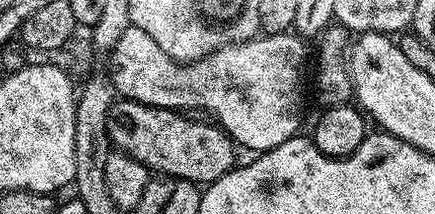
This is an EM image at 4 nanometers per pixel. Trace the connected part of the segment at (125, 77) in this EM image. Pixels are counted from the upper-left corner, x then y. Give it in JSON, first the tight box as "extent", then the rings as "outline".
{"extent":[109,27,307,154],"outline":[[[129,27],[121,34],[121,42],[109,53],[109,75],[115,83],[116,93],[128,100],[136,100],[158,108],[188,110],[200,108],[227,132],[240,149],[248,148],[251,154],[272,152],[281,142],[293,138],[299,131],[299,71],[307,60],[307,48],[303,37],[290,31],[272,36],[259,34],[254,39],[224,44],[199,61],[183,63],[175,61],[157,46],[143,29]]]}

